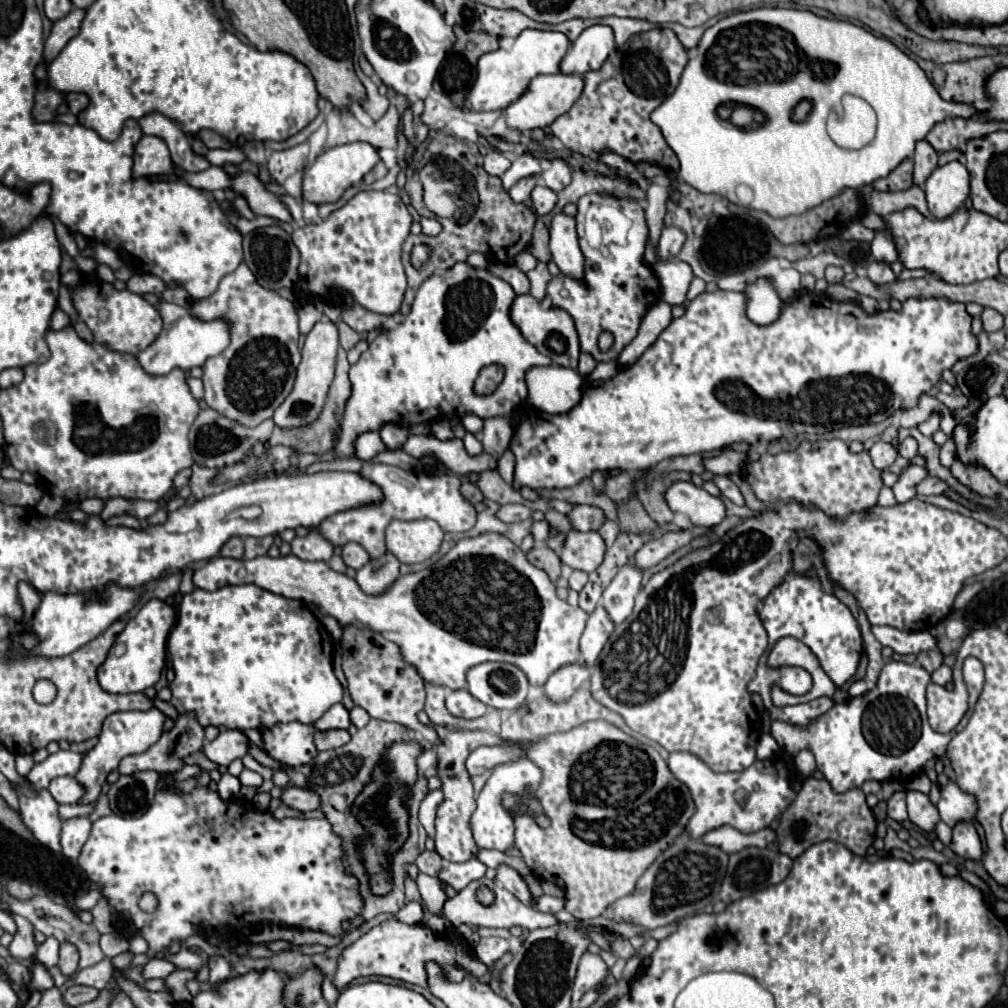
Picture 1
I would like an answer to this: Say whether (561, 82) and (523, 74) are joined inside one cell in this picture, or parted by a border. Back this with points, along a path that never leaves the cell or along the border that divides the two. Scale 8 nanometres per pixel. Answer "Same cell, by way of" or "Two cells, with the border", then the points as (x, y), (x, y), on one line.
Two cells, with the border (506, 110), (512, 103), (516, 103), (517, 100), (520, 100), (526, 94), (529, 84), (534, 77), (541, 74), (560, 72)

